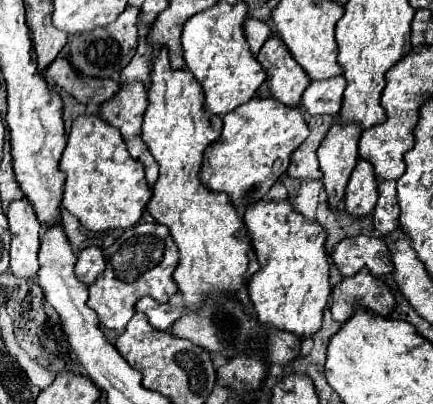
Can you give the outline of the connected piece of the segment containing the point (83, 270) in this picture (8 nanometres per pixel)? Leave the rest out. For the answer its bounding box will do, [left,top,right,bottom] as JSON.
[75,246,105,286]

